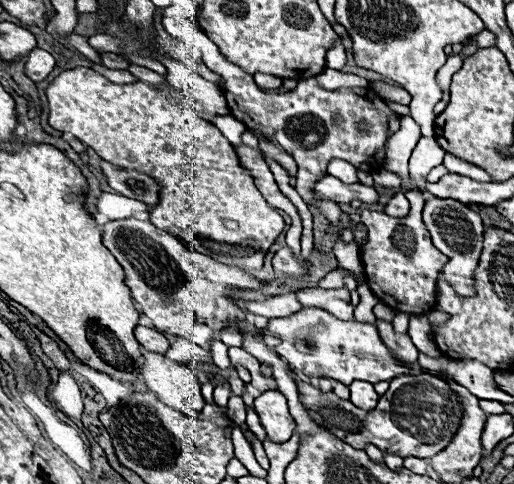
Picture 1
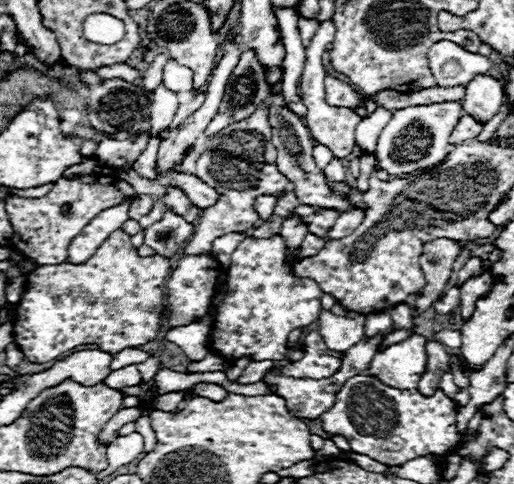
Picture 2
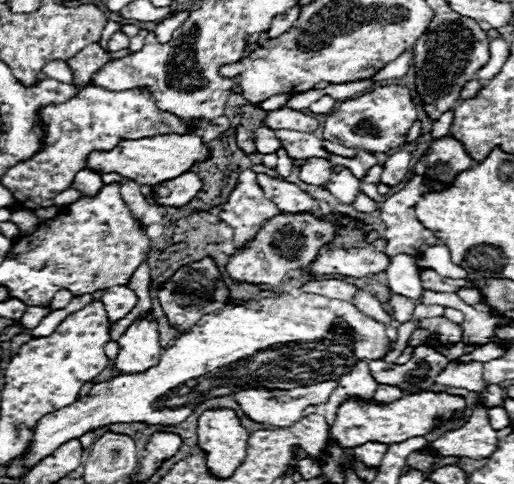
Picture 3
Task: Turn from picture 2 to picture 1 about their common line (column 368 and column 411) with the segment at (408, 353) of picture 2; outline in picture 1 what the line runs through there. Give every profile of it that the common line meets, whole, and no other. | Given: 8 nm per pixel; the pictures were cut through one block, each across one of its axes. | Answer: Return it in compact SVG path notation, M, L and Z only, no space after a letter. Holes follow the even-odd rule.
M302 308L292 316L272 318L266 330L270 330L272 336L278 340L276 352L306 376L326 376L350 386L350 382L354 380L376 384L412 374L412 368L392 356L388 346L382 342L378 328L368 322L344 322L334 318L326 310Z

